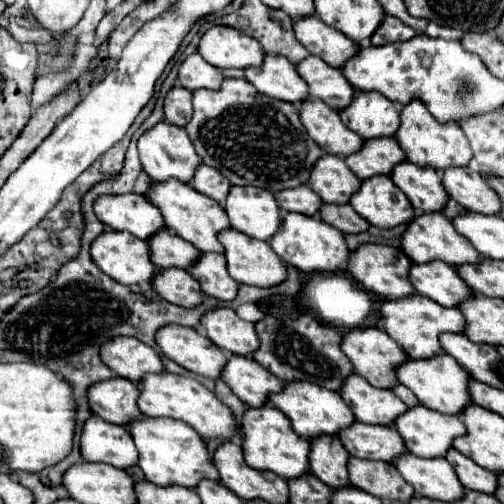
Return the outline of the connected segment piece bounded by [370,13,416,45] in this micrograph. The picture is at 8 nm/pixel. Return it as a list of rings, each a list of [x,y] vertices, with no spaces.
[[[386,13],[382,23],[378,25],[378,31],[374,31],[370,41],[372,41],[372,45],[386,45],[386,43],[394,43],[394,41],[408,41],[414,35],[416,35],[416,31],[412,27],[404,25],[398,17]]]

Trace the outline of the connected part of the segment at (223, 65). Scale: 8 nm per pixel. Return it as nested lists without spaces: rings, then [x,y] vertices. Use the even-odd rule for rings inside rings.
[[[212,25],[198,43],[198,53],[214,67],[220,69],[244,69],[262,63],[262,47],[256,39],[248,37],[246,33],[226,27],[226,25]]]

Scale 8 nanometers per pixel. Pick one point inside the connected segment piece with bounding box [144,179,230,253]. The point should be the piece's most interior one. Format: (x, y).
(196, 218)

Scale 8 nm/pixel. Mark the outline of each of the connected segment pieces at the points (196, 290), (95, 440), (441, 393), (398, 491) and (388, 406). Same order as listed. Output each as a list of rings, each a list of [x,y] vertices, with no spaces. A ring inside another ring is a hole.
[[[180,267],[158,271],[158,279],[154,279],[152,289],[158,291],[158,295],[162,295],[166,301],[180,307],[194,307],[202,301],[202,289],[192,279],[192,275]]]
[[[96,415],[84,421],[80,453],[84,461],[102,461],[118,469],[126,469],[138,461],[138,451],[128,429],[122,425],[106,423]]]
[[[448,353],[442,355],[434,355],[434,359],[408,359],[402,365],[394,367],[396,379],[398,383],[406,385],[422,405],[446,413],[446,415],[456,415],[460,413],[466,405],[470,405],[470,395],[466,391],[466,383],[468,383],[468,373],[456,363],[454,357],[450,357]]]
[[[350,457],[348,475],[354,487],[362,487],[364,491],[382,499],[384,503],[390,503],[396,499],[406,501],[414,495],[414,487],[410,487],[390,463]]]
[[[350,373],[350,377],[344,379],[340,395],[362,423],[388,425],[408,409],[392,391],[376,389],[356,373]]]

